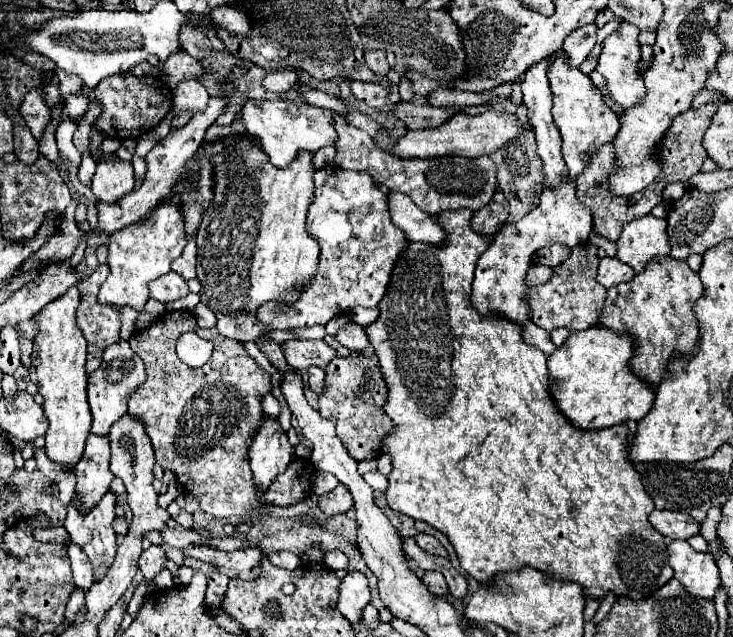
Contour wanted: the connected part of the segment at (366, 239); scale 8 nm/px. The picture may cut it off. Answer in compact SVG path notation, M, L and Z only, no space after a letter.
M338 166L316 170L314 198L308 214L314 214L314 238L322 250L320 268L312 286L304 290L296 306L290 306L284 312L278 312L270 304L260 308L260 320L266 326L272 326L272 330L326 324L336 314L356 306L376 308L386 294L396 260L410 242L408 236L392 224L386 196L366 172L344 170Z

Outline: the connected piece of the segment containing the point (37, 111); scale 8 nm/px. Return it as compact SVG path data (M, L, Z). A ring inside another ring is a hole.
M28 92L24 102L20 104L20 116L26 120L30 132L36 136L36 140L42 140L42 134L50 122L50 110L44 104L42 92Z

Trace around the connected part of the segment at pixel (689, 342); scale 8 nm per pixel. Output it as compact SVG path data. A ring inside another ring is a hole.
M656 258L644 272L636 274L632 282L612 286L608 290L604 308L598 316L598 326L634 338L634 356L628 368L648 386L658 386L666 374L668 364L676 354L690 354L698 340L698 322L692 314L694 302L702 296L702 282L686 260Z

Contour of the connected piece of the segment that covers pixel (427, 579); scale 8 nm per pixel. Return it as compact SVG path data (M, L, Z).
M426 572L422 576L422 582L428 586L430 594L434 594L436 598L448 594L448 584L446 584L446 580L444 580L444 576L440 572Z

